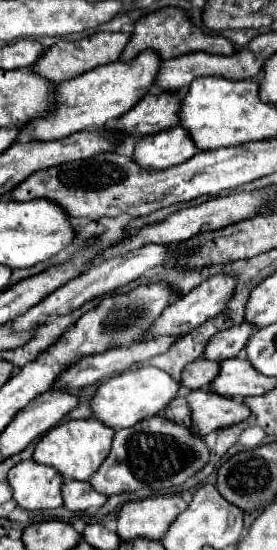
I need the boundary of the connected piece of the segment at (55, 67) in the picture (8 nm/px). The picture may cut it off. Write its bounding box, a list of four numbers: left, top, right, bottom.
[31,33,129,83]

